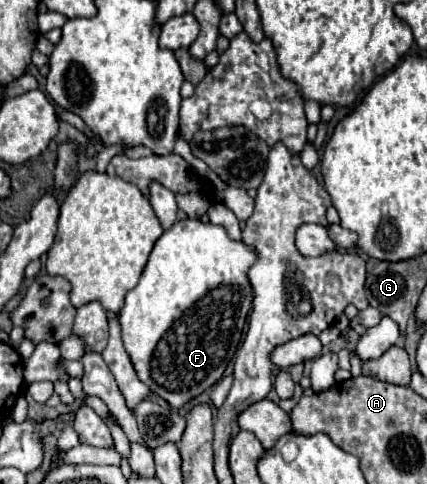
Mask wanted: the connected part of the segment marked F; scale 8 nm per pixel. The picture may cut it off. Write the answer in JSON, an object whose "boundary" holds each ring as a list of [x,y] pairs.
{"boundary":[[[187,217],[175,221],[173,227],[157,239],[139,283],[125,297],[125,307],[119,313],[119,321],[123,343],[131,355],[137,377],[171,407],[179,409],[217,383],[227,363],[233,359],[243,337],[251,301],[255,297],[247,277],[247,271],[255,261],[255,247],[247,245],[243,239],[233,241],[223,225],[203,223],[201,219]]]}

